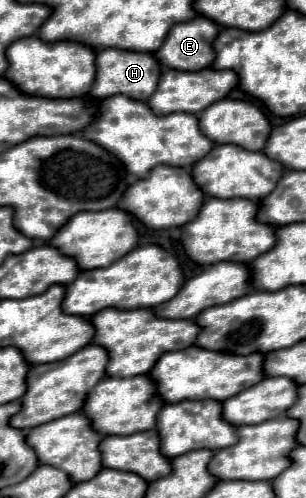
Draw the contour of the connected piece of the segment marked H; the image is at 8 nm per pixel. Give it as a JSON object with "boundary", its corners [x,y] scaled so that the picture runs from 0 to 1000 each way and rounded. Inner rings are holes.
{"boundary":[[[343,98],[324,102],[310,114],[310,167],[291,183],[297,199],[343,199],[363,191],[415,191],[422,199],[448,203],[480,203],[500,183],[513,179],[520,151],[526,151],[526,131],[500,118],[493,106],[441,106],[441,102],[395,102],[395,98]]]}

